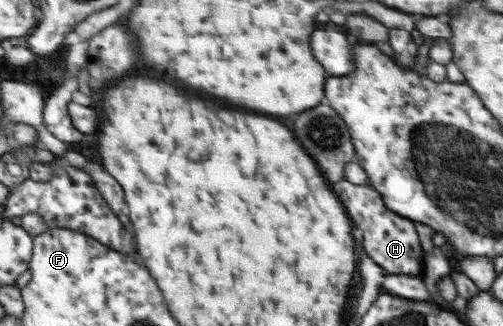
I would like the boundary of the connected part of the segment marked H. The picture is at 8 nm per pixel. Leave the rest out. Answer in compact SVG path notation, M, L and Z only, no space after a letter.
M346 179L344 183L336 183L336 191L340 191L340 199L344 199L344 207L352 211L352 219L356 219L356 227L362 229L364 249L374 261L388 273L420 275L424 261L422 261L422 247L418 241L419 232L418 229L414 229L415 223L410 223L410 219L400 217L388 208L383 196L380 196L379 191L370 185L350 183Z

